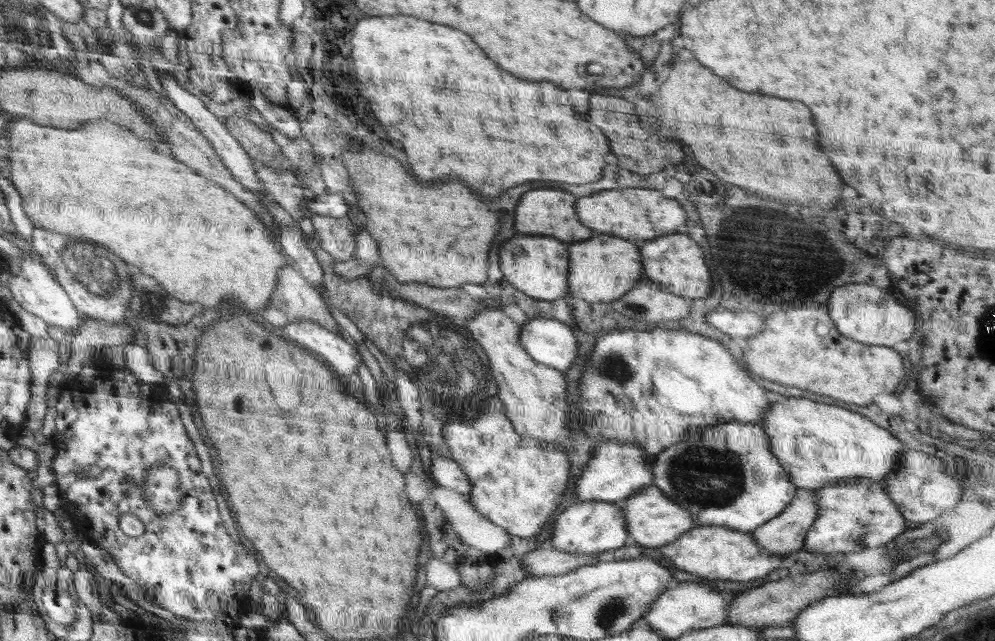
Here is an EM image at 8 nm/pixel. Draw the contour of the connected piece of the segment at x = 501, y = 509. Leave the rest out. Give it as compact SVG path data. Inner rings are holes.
M497 395L484 402L484 410L475 419L448 419L443 424L443 437L450 449L450 456L466 473L471 482L469 500L489 521L516 537L528 538L544 530L545 522L560 504L562 494L568 488L570 461L552 441L526 437L515 431L505 415L505 406Z

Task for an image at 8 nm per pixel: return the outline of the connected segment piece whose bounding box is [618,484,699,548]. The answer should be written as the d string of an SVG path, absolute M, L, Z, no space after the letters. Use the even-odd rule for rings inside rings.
M653 484L639 493L618 502L623 510L627 531L640 547L661 547L675 541L691 528L698 526L697 518L693 518L690 510L684 510L672 502L657 486Z

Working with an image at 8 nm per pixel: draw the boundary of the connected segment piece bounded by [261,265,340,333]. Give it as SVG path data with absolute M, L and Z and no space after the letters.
M284 265L283 270L280 270L278 286L272 294L272 300L261 314L274 327L285 327L300 319L310 319L319 322L328 330L336 330L337 333L340 333L336 326L337 323L328 311L320 293L291 265Z

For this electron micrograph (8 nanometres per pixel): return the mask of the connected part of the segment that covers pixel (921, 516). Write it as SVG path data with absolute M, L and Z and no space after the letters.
M904 449L899 460L899 469L892 471L882 481L884 483L884 492L895 502L900 514L907 520L910 526L930 522L938 518L944 510L956 506L956 503L960 502L964 493L964 487L960 486L961 481L956 481L953 477L946 475L944 470L940 468L940 460L938 458L932 458L932 456L922 454L922 452L914 449Z

